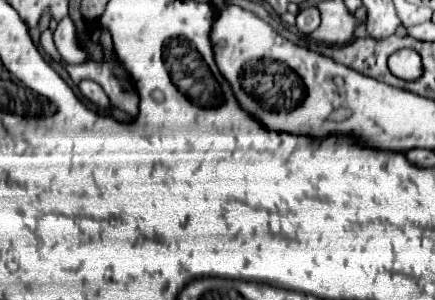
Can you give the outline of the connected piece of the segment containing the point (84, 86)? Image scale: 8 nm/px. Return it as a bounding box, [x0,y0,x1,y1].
[79,81,111,109]

